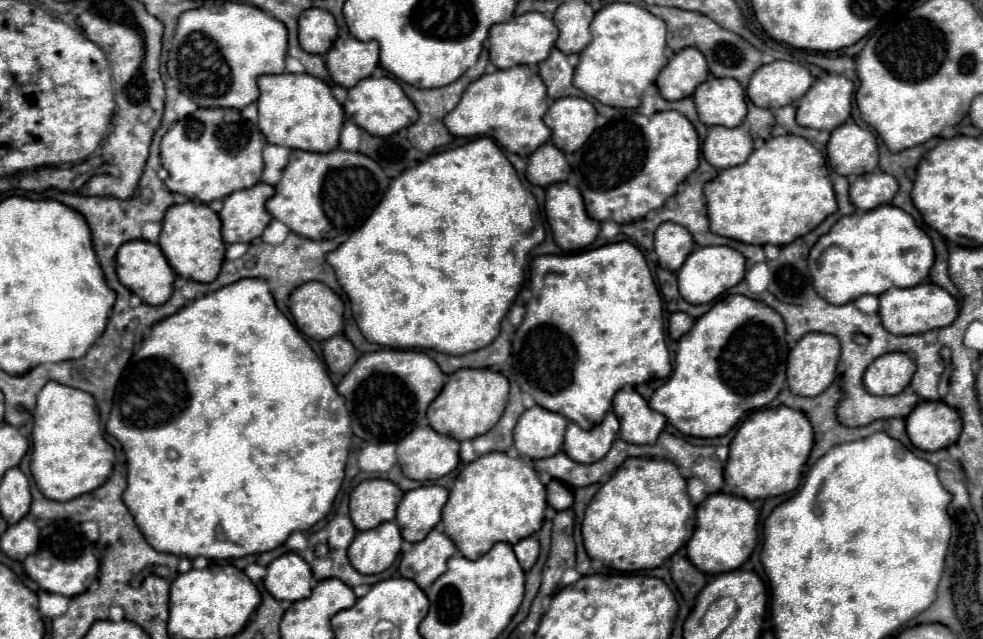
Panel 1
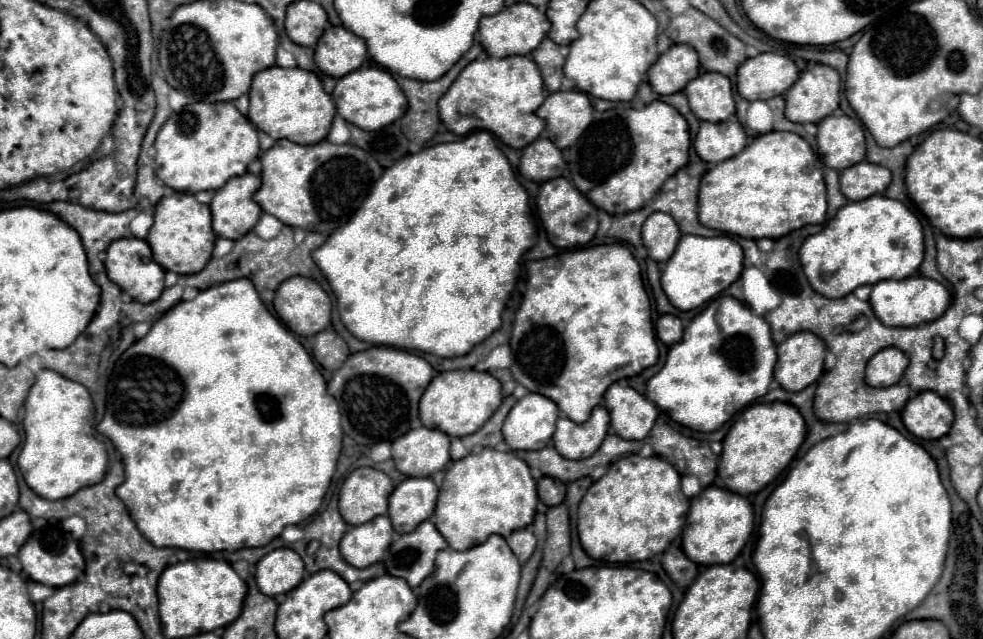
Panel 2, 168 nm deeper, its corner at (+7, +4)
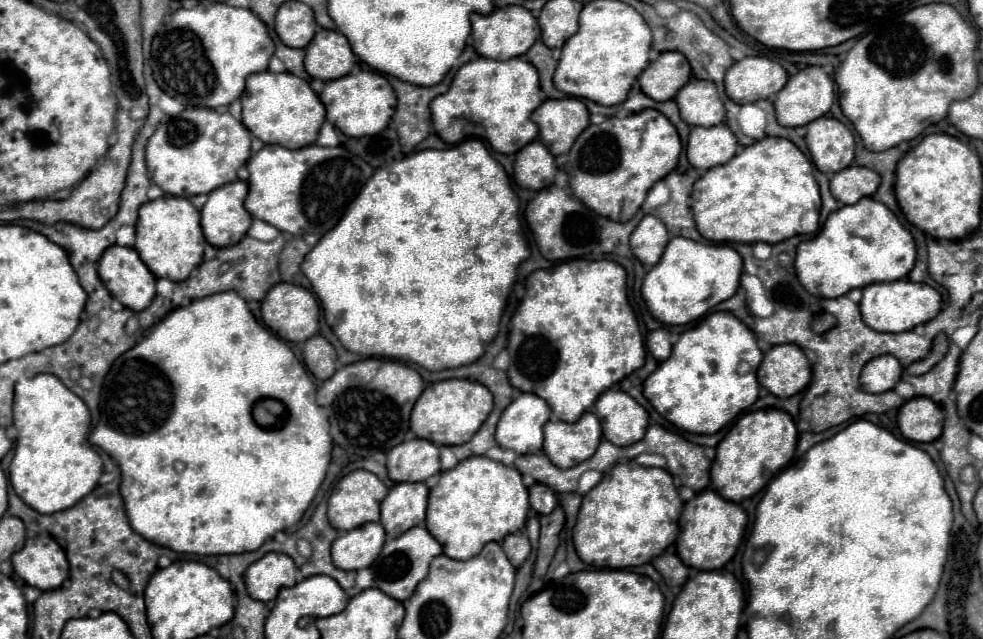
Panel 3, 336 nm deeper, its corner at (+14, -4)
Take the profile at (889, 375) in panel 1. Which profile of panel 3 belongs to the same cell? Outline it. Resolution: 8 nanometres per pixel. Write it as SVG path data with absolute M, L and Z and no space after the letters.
M880 355L864 365L860 375L860 387L866 393L884 393L894 389L902 377L902 365L892 355Z

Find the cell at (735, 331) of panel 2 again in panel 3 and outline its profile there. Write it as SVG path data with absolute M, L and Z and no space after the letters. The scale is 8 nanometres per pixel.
M728 311L710 313L696 327L684 331L678 343L672 347L672 355L668 361L662 361L658 369L644 381L644 397L652 403L652 407L672 425L684 429L688 433L698 435L714 435L732 419L736 419L744 409L752 407L758 399L760 385L756 381L756 369L760 367L762 351L758 347L754 331L734 317Z

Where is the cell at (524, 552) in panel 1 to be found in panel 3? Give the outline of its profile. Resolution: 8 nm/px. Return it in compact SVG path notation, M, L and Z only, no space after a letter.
M512 533L502 541L502 549L514 567L520 567L530 555L530 541L522 533Z

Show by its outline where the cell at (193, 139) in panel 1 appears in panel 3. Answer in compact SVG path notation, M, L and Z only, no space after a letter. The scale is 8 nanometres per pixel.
M188 107L178 117L172 117L166 123L160 123L156 133L148 139L146 145L146 165L152 181L168 195L192 197L200 193L210 193L212 189L236 181L236 171L246 165L250 159L250 131L242 121L234 119L228 111L220 113L206 107Z

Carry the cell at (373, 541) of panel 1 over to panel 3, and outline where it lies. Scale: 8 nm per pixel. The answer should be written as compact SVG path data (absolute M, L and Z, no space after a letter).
M366 523L358 529L340 533L332 543L332 561L344 571L366 569L378 557L384 539L386 535L380 523Z

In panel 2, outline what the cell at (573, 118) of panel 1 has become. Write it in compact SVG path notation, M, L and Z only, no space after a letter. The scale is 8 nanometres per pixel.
M557 91L545 99L537 115L545 119L545 137L555 141L559 149L565 149L581 137L587 125L591 125L593 105L581 91Z

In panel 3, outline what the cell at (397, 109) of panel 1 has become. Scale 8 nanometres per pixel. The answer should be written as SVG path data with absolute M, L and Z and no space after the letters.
M358 71L336 81L328 81L324 91L320 93L320 101L326 107L326 119L338 127L348 137L364 137L378 135L386 129L394 109L396 109L396 93L390 87L388 79L376 71Z

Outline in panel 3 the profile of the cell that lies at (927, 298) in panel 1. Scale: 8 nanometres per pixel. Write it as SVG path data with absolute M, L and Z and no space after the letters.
M900 279L892 283L872 283L862 289L860 311L864 323L880 333L902 333L910 331L920 323L928 323L940 313L940 293L924 283L914 283L910 279Z

